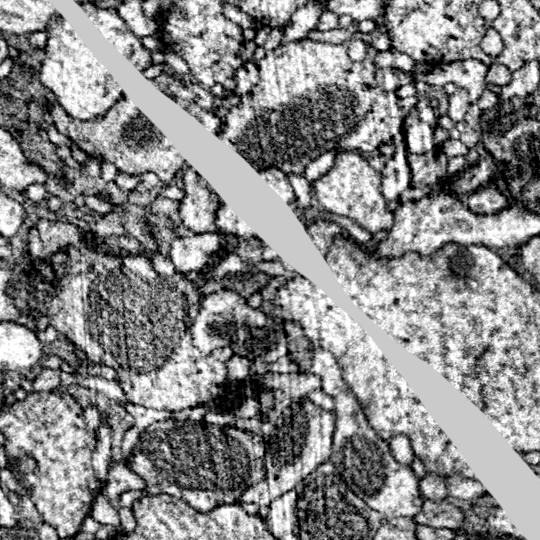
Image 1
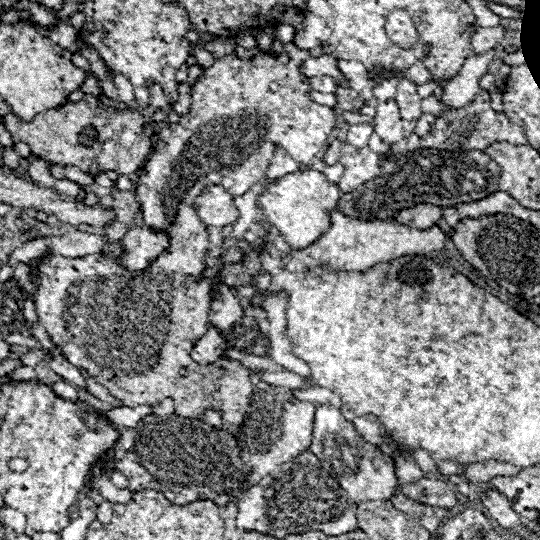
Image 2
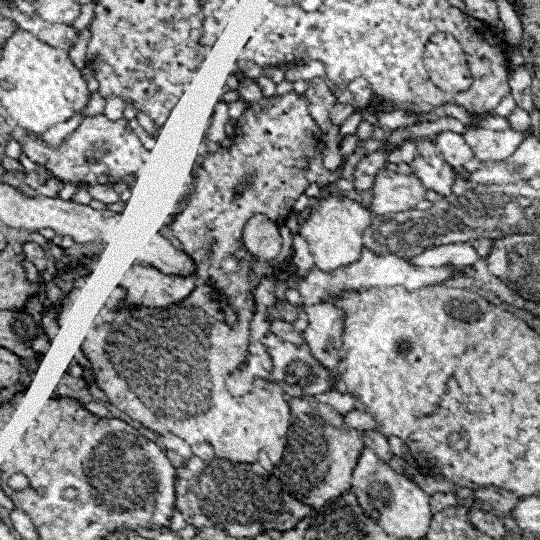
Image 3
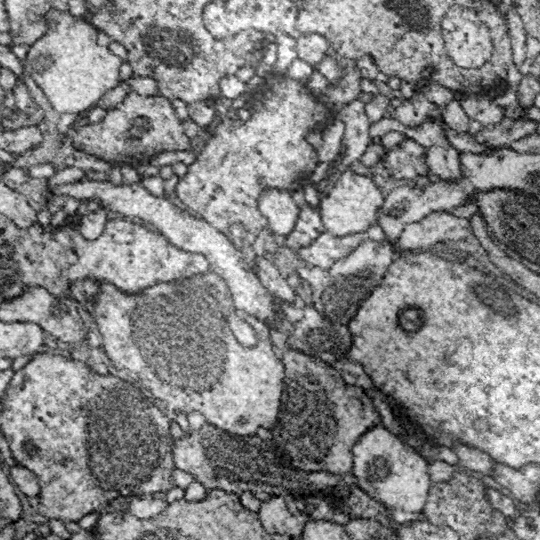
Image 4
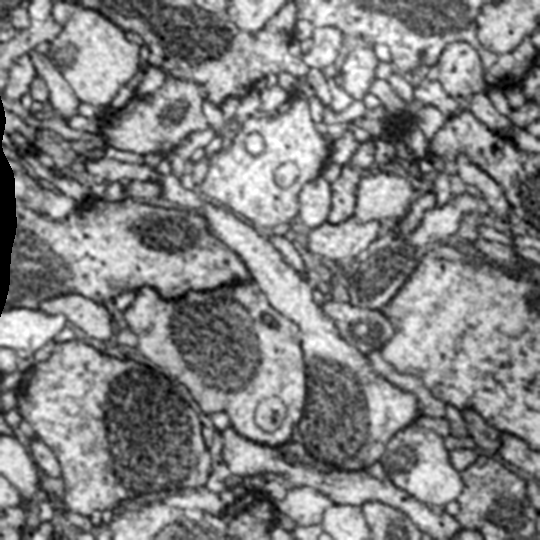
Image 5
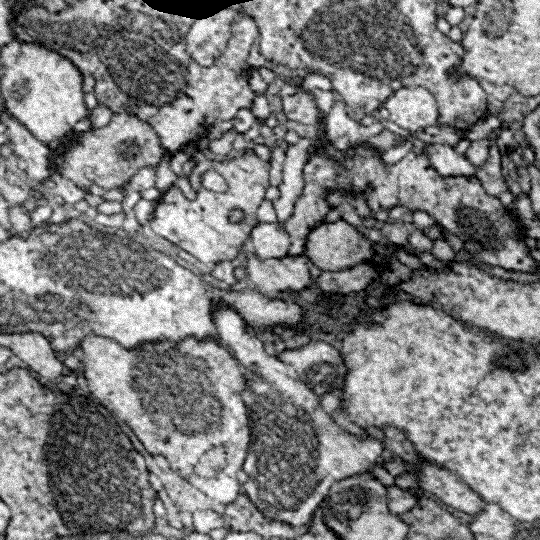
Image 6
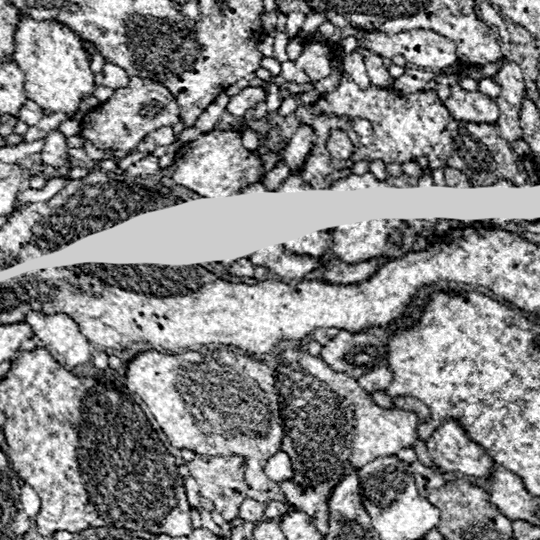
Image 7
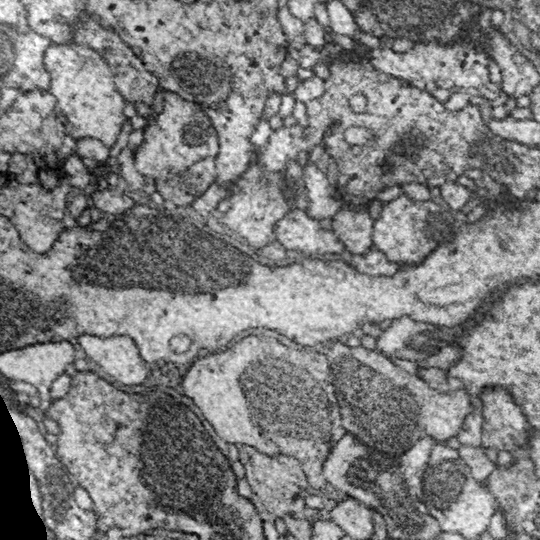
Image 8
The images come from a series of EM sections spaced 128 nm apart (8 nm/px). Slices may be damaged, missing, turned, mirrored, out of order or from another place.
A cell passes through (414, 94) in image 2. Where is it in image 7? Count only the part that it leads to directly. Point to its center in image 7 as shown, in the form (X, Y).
(469, 107)

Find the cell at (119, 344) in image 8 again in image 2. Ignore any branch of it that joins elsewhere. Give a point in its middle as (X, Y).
(1, 307)

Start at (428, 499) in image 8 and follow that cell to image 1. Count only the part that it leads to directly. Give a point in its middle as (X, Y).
(368, 465)

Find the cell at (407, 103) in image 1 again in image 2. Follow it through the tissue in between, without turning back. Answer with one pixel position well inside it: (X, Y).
(241, 107)

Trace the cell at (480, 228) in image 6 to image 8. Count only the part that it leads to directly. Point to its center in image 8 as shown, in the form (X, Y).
(417, 141)

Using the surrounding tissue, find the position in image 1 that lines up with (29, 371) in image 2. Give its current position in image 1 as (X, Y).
(59, 372)

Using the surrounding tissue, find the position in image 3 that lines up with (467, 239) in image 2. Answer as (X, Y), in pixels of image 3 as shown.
(509, 272)

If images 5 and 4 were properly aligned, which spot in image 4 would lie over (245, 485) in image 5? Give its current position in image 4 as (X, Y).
(218, 495)

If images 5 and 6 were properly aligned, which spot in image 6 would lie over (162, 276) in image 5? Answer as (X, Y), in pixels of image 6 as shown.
(110, 311)

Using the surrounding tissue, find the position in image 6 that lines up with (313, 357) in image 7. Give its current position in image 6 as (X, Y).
(284, 369)

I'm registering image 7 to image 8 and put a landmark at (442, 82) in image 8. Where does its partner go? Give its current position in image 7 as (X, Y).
(403, 58)

